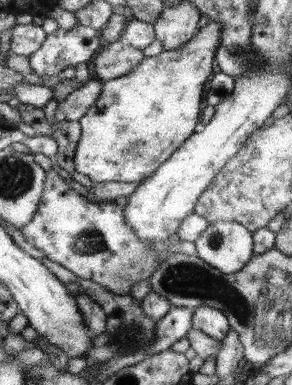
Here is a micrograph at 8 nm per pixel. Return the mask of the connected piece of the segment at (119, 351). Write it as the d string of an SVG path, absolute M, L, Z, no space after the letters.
M45 258L44 265L65 284L77 282L80 285L80 290L96 301L106 313L106 329L100 335L92 336L93 343L91 343L91 349L89 349L89 355L87 355L97 366L102 362L111 360L113 357L128 355L138 350L147 350L155 343L154 332L158 321L152 320L150 316L146 316L142 312L142 301L130 294L110 293L105 287L74 275L69 269L54 263L51 259Z

